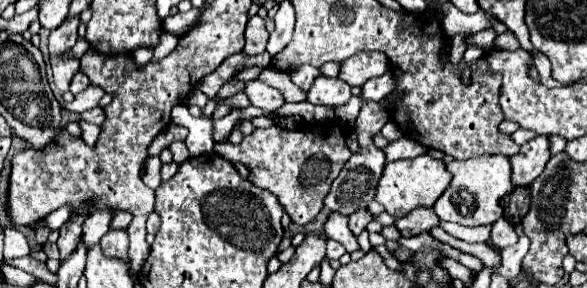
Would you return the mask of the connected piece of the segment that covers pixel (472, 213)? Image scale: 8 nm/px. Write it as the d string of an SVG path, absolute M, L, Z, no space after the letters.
M482 155L472 157L466 161L454 161L448 165L448 171L454 175L448 191L442 193L442 197L436 201L434 211L444 221L454 221L466 227L474 225L486 225L494 223L502 217L502 197L512 193L512 171L510 161L504 155Z

